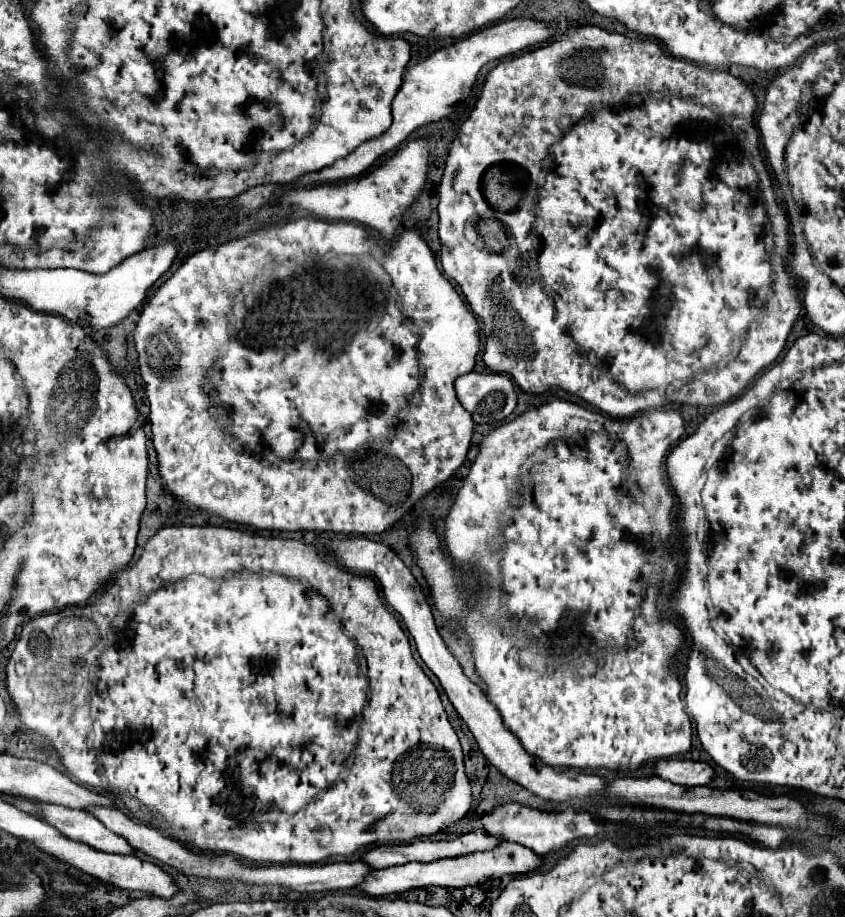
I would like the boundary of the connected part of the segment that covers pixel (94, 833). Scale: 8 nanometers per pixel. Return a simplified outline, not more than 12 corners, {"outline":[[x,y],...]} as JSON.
{"outline":[[31,801],[69,839],[105,853],[133,853],[87,811]]}

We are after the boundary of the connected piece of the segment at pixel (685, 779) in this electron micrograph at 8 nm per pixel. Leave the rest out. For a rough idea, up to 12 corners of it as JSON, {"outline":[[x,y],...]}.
{"outline":[[667,759],[657,775],[685,787],[709,785],[717,773],[705,761]]}

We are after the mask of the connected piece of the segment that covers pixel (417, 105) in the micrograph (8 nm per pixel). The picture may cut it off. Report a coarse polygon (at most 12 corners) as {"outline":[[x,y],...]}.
{"outline":[[537,19],[479,29],[403,75],[393,125],[295,185],[363,175],[467,99],[479,69],[555,35]]}

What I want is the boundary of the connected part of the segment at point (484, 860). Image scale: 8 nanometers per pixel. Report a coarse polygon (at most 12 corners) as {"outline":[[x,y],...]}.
{"outline":[[495,849],[371,871],[357,887],[381,897],[417,887],[475,887],[539,871],[543,859]]}

